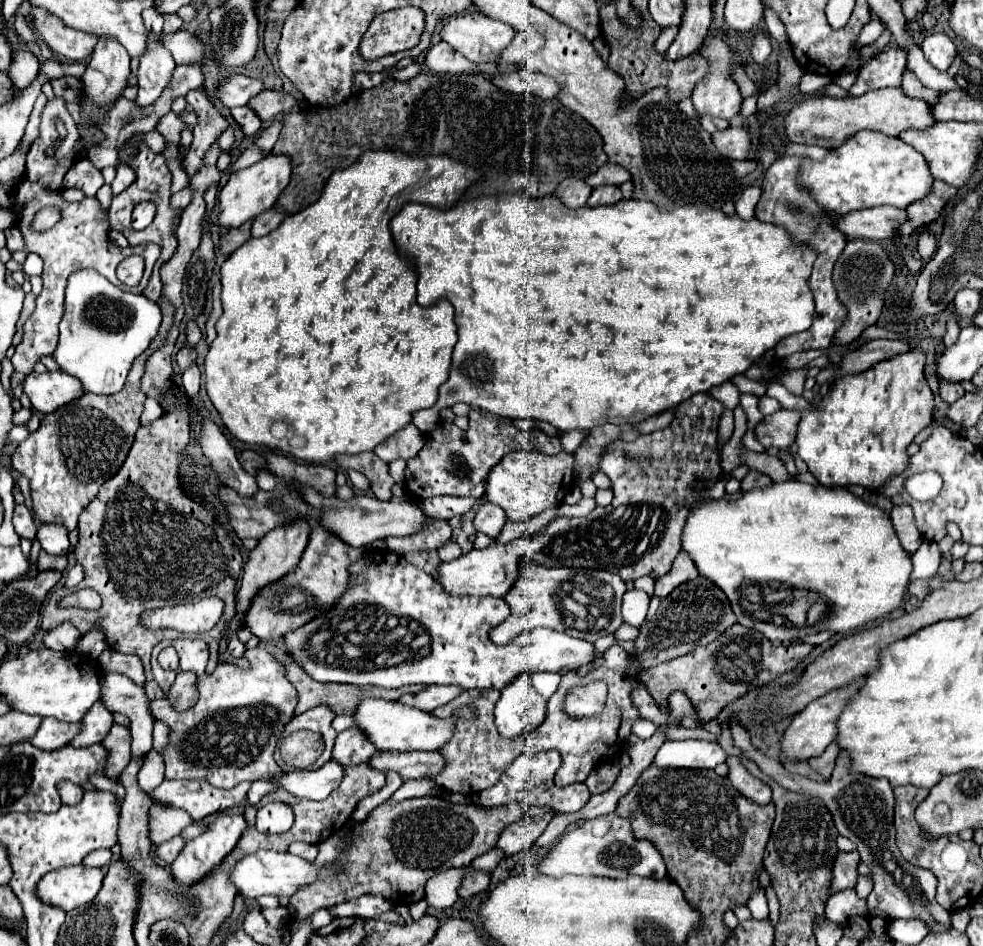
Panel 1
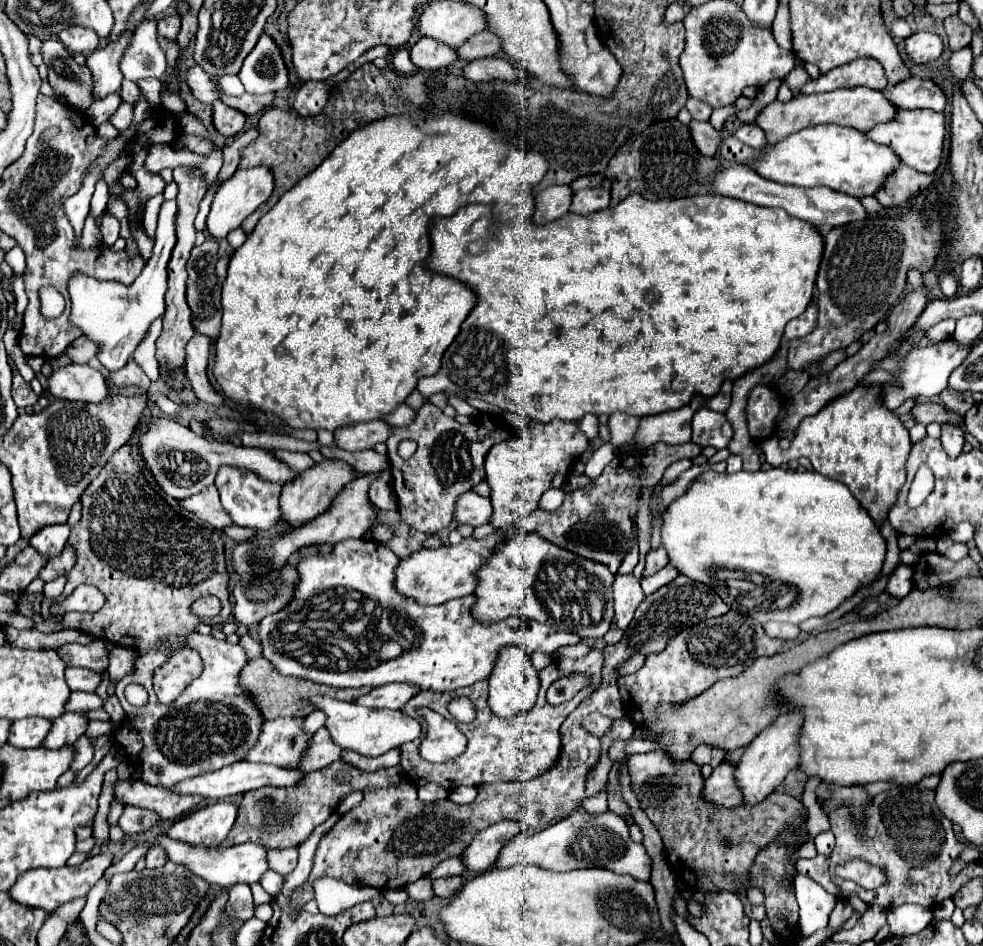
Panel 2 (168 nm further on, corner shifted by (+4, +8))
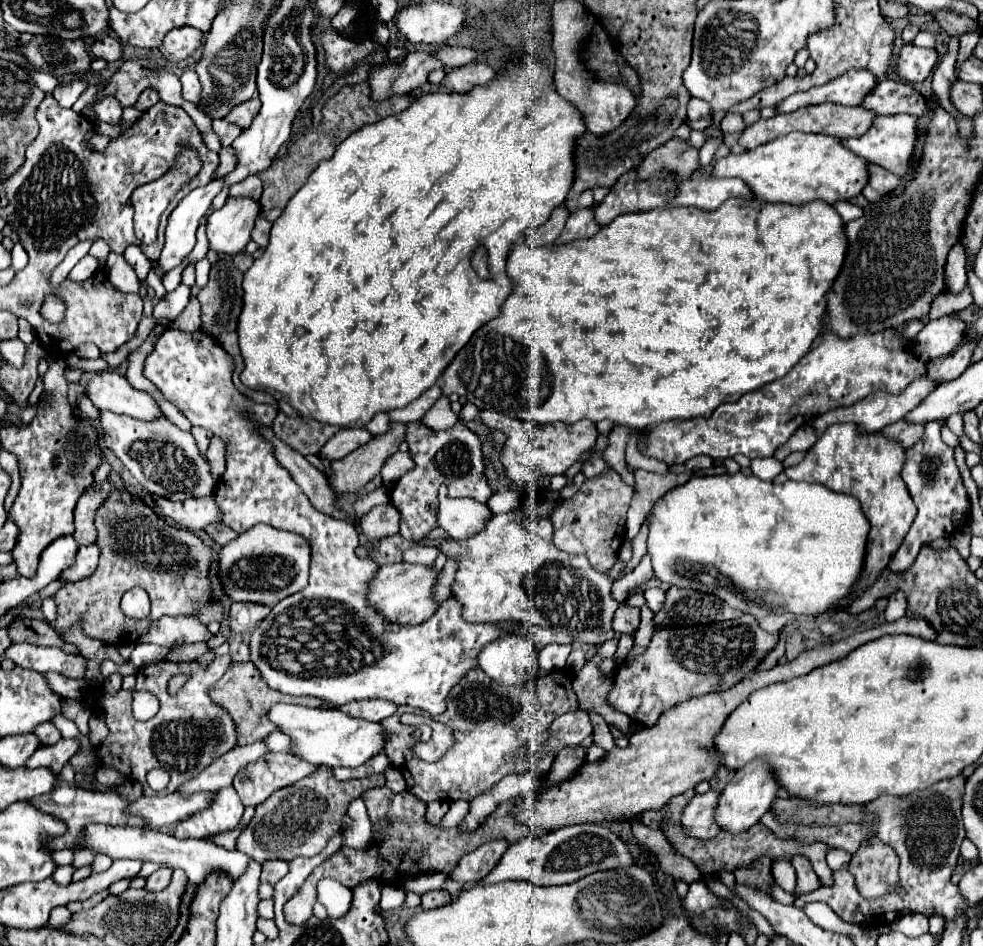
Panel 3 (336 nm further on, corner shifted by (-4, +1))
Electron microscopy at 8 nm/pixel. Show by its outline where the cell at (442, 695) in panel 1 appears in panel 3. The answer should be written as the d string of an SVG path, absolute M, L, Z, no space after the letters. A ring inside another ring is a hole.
M357 700L357 702L349 702L341 706L341 710L347 712L349 716L365 718L371 722L381 722L393 716L393 712L397 710L397 704L389 704L389 700Z

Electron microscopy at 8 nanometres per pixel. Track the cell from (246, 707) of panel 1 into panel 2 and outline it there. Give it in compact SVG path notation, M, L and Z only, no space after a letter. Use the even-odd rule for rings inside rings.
M189 633L185 639L185 645L201 653L203 671L169 705L159 703L153 687L149 685L149 669L161 667L163 659L165 661L169 659L165 653L149 651L141 655L135 661L133 673L125 675L117 685L117 697L123 711L127 713L127 721L123 721L121 731L117 729L113 733L113 741L121 745L125 759L129 763L131 763L131 757L137 755L141 763L141 779L149 785L169 787L169 785L175 785L177 781L183 781L185 777L217 771L221 767L241 761L241 757L245 757L245 753L255 745L257 733L261 731L261 725L263 725L261 713L257 713L257 707L253 705L253 701L249 701L249 697L245 697L241 689L237 687L237 673L243 669L247 661L245 649L241 645L229 645L225 641L217 641L209 635L197 635L197 633ZM129 683L139 683L149 691L149 703L145 707L137 709L127 703L123 689ZM139 713L141 713L141 733L139 733ZM135 741L137 741L137 751L133 749ZM139 745L141 745L141 751L139 751ZM153 765L159 765L163 773L155 775L151 771Z

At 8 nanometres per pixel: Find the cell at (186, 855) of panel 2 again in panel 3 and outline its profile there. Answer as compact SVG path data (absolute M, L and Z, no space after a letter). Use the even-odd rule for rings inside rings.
M91 824L85 828L85 838L83 838L85 848L93 848L99 854L107 854L113 860L117 858L133 858L141 862L155 862L155 864L165 864L167 868L175 870L181 868L189 882L201 884L209 874L213 872L223 872L231 880L241 878L249 862L253 862L251 856L239 852L239 850L227 850L223 846L213 844L211 840L179 840L173 834L165 834L159 830L151 828L117 828L117 826L105 826L105 824Z

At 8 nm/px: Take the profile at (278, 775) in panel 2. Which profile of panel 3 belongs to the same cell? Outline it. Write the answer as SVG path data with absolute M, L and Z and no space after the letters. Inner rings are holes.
M217 790L197 792L197 796L189 796L189 800L185 800L185 796L177 796L177 792L169 796L153 796L153 798L143 796L131 802L131 812L147 820L149 828L163 828L209 808L213 796L217 796Z

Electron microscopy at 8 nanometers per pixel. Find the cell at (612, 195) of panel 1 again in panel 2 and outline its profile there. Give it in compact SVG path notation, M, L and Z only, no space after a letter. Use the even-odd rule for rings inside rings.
M595 187L595 189L583 189L575 193L569 211L575 215L589 215L599 209L605 209L607 205L609 205L609 191Z

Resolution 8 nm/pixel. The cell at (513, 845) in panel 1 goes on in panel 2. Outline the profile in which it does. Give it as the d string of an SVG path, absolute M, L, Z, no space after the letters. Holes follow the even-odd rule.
M501 821L479 831L471 845L461 853L461 861L469 873L483 873L495 865L495 859L503 845L521 833L521 825L515 821Z

